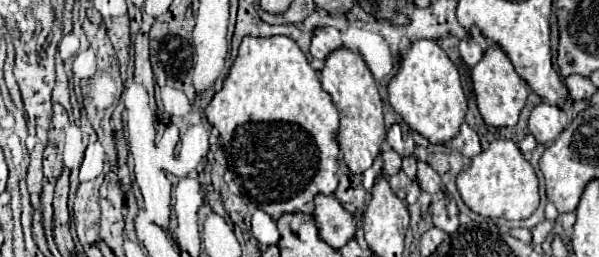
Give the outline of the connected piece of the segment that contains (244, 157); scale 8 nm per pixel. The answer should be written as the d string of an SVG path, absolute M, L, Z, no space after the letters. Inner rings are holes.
M274 35L274 37L244 37L242 39L242 43L240 43L240 49L238 49L238 57L236 57L236 61L234 61L234 65L232 65L232 69L230 69L230 75L226 77L226 81L224 81L224 87L212 97L212 101L210 101L210 105L204 109L204 113L206 113L206 119L220 131L220 139L224 141L222 143L222 149L224 149L224 153L226 153L226 159L228 159L228 169L234 173L234 181L238 183L238 187L242 189L242 193L246 195L246 199L250 201L250 203L254 203L258 209L262 209L262 211L266 211L274 221L280 217L280 215L284 215L284 213L312 213L312 209L314 209L314 197L318 195L318 193L322 193L322 195L332 195L334 191L336 191L336 187L338 187L338 109L334 107L334 103L332 103L332 99L330 99L330 95L322 89L322 85L320 85L320 79L318 79L318 73L310 67L310 63L308 63L308 59L306 59L306 55L300 51L300 47L290 39L290 37L286 37L286 35Z

